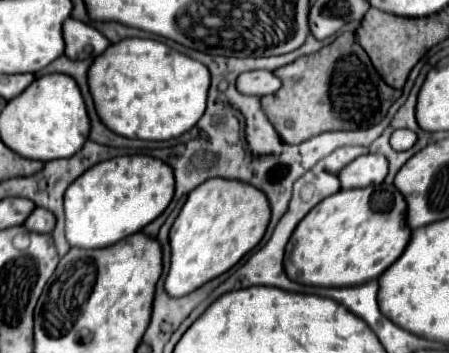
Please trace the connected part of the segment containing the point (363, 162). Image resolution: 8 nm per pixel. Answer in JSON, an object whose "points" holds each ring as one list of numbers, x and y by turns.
{"points":[[362,155,340,171,342,189,380,185,388,175,388,159,384,155]]}

